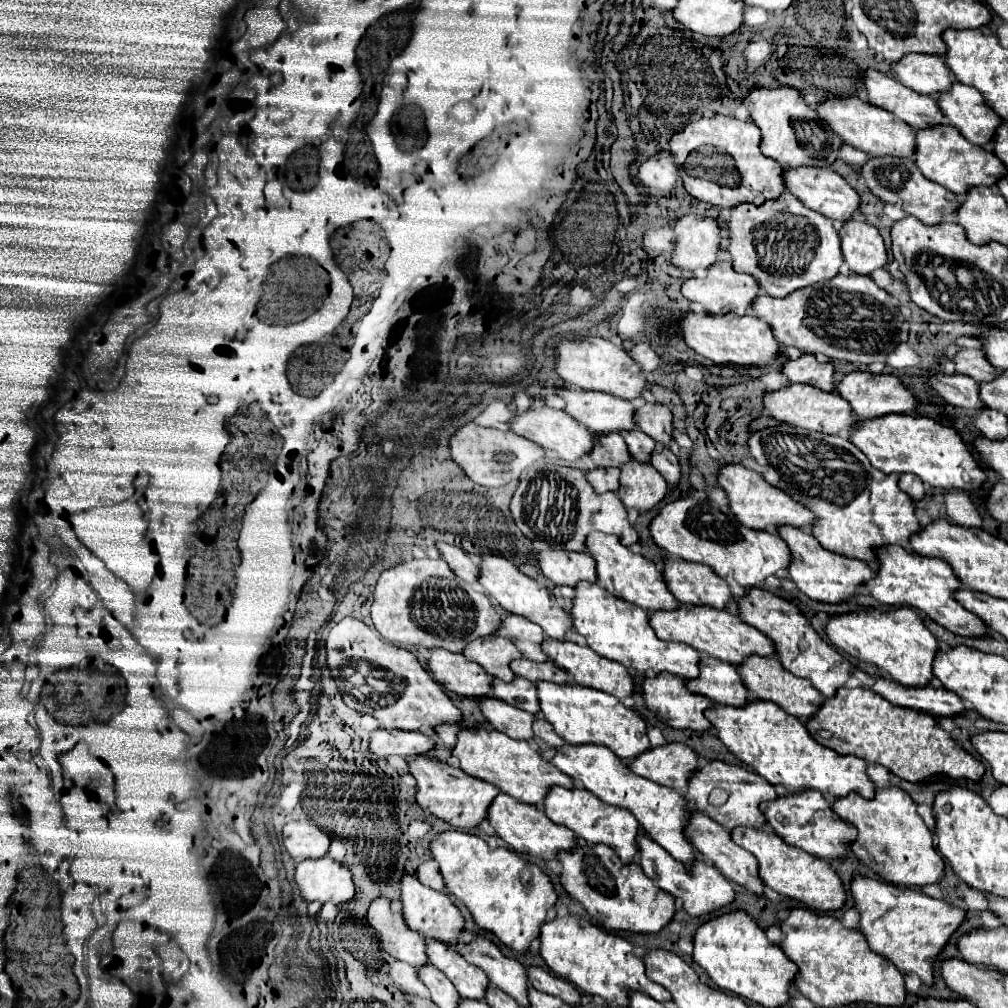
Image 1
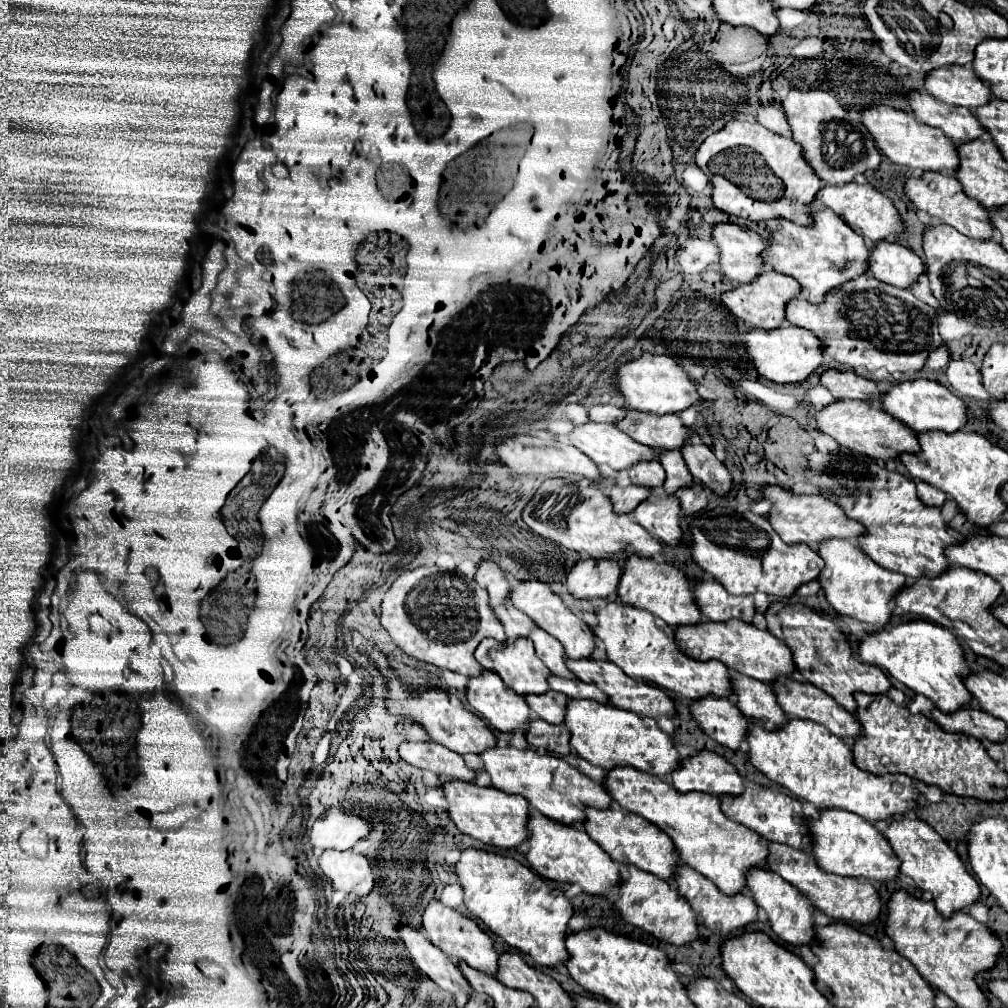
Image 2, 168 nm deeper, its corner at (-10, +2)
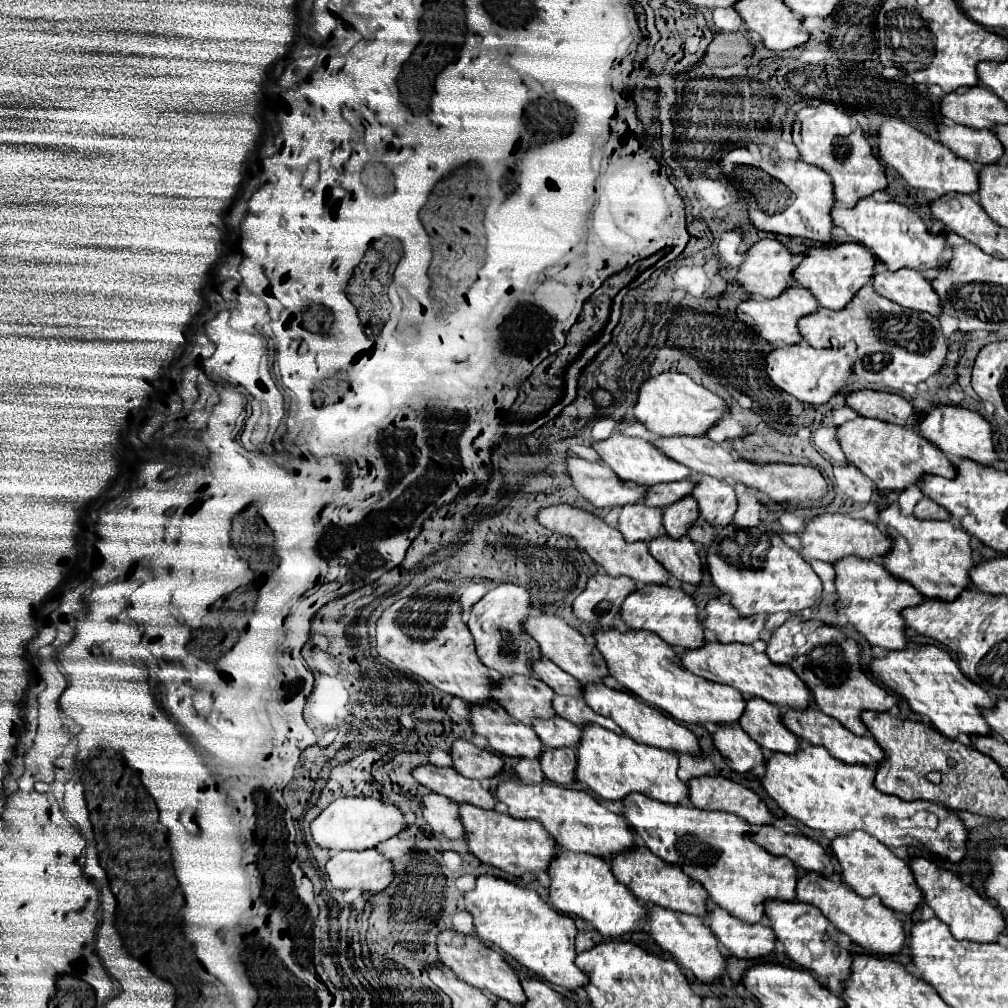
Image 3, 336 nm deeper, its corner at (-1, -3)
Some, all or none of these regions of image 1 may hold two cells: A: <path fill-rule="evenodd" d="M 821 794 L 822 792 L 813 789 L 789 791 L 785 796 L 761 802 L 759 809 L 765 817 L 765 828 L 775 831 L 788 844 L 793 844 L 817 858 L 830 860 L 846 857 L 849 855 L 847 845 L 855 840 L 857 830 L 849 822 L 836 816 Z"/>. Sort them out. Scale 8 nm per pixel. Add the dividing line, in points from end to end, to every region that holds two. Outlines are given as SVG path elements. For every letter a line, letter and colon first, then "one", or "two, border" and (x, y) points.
A: one

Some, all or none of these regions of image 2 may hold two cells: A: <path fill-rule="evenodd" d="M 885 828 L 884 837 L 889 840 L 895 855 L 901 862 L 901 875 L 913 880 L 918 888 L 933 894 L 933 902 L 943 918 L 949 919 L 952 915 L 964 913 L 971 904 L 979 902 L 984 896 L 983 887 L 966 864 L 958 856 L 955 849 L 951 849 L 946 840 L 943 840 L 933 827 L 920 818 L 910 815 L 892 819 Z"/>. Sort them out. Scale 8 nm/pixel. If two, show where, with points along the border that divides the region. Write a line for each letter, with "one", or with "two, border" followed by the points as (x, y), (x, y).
A: one

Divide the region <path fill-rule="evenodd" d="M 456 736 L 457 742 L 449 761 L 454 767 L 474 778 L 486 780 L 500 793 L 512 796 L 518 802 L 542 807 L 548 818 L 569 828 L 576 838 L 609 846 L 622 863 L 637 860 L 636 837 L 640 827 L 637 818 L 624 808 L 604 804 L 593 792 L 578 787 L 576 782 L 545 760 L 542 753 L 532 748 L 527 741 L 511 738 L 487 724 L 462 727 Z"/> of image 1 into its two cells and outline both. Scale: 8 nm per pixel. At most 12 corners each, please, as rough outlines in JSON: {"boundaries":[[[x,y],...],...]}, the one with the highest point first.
{"boundaries":[[[462,727],[450,764],[543,807],[576,782],[525,740]],[[552,786],[543,811],[576,838],[637,860],[640,824],[583,787]]]}

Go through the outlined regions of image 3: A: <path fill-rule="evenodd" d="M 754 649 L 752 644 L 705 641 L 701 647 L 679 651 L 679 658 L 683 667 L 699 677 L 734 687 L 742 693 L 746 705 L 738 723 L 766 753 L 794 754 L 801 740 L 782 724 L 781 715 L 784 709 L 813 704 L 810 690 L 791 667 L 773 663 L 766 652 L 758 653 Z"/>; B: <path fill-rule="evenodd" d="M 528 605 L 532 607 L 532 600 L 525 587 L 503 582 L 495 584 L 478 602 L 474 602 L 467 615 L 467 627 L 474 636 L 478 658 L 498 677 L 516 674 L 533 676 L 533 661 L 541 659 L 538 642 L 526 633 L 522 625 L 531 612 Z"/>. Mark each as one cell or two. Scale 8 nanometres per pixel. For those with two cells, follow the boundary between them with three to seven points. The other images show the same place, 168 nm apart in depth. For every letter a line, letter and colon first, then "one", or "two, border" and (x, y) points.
A: two, border (746, 699), (751, 696), (758, 696), (784, 708)
B: one

